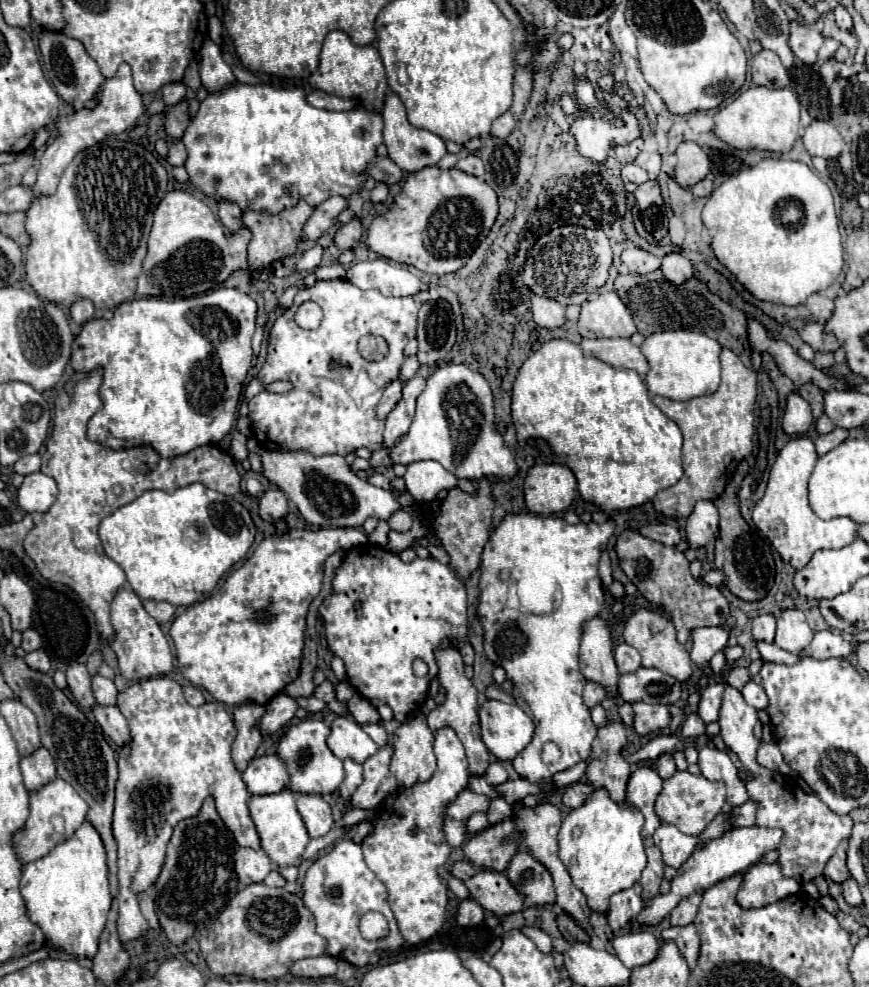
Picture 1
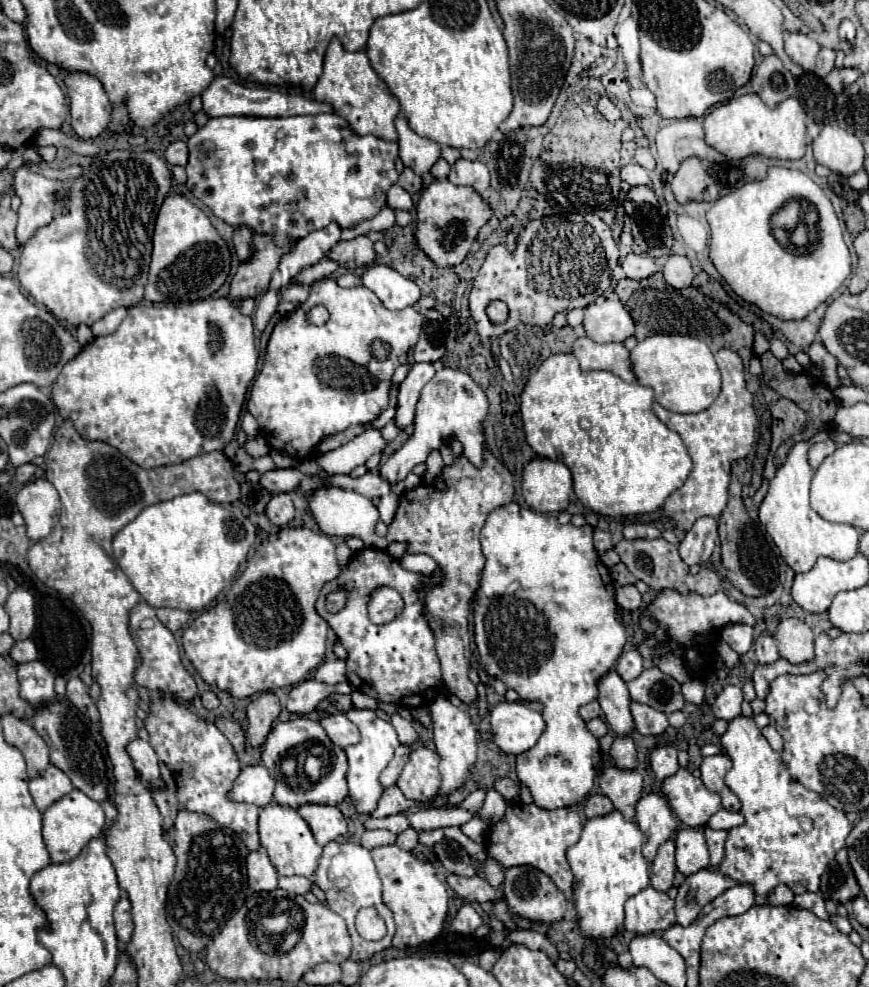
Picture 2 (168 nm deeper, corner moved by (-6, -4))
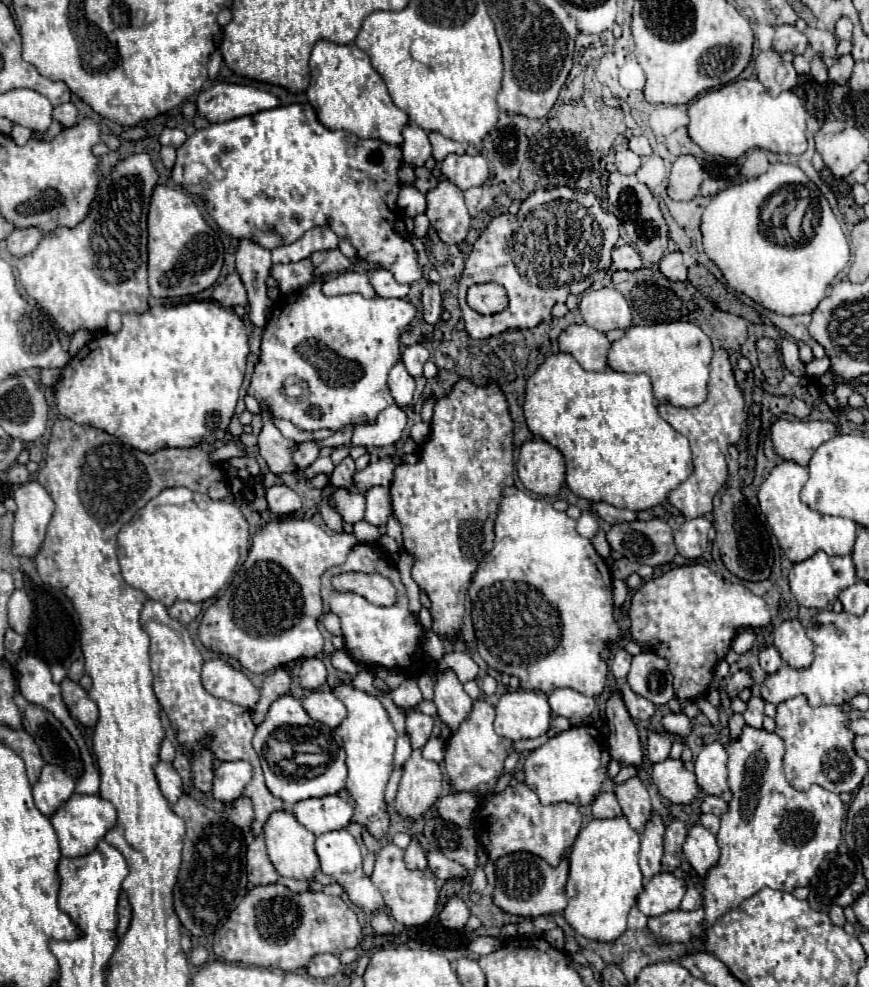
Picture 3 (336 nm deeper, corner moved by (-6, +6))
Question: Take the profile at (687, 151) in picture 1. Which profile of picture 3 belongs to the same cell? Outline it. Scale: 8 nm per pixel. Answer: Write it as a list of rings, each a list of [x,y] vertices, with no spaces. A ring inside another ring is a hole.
[[[682,155],[674,161],[666,193],[674,201],[690,201],[700,195],[702,167],[692,155]]]

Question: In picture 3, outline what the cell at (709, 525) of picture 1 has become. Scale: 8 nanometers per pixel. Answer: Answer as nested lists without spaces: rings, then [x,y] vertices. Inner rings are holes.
[[[696,517],[686,521],[678,533],[674,535],[674,543],[676,549],[682,557],[686,559],[696,559],[702,555],[702,547],[706,543],[706,533],[710,531],[710,521],[706,521],[704,517]]]

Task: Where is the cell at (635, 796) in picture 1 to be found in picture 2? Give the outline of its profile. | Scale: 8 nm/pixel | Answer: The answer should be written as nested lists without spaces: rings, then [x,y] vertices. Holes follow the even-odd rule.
[[[644,793],[636,805],[636,823],[646,837],[642,853],[652,861],[658,847],[676,833],[676,817],[672,815],[664,795]]]

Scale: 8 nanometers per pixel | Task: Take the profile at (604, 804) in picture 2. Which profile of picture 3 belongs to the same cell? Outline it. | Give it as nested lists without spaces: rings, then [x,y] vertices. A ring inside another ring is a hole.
[[[600,793],[594,803],[592,803],[592,815],[596,819],[612,819],[612,817],[620,817],[622,809],[616,801],[616,795],[612,793]]]

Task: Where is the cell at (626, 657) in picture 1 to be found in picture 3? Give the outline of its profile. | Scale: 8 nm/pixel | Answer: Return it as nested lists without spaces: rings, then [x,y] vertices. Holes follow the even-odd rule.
[[[620,649],[620,651],[614,655],[610,669],[612,669],[612,673],[614,673],[614,677],[616,677],[616,679],[624,679],[624,677],[628,675],[630,661],[632,661],[632,657],[630,657],[624,649]]]

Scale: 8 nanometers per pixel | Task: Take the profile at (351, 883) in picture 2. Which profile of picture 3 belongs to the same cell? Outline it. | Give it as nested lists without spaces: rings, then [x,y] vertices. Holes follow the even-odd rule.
[[[338,829],[338,831],[328,831],[324,835],[318,835],[316,837],[316,853],[320,857],[320,865],[322,865],[322,871],[326,875],[332,875],[338,879],[338,883],[344,887],[344,891],[348,893],[350,901],[354,905],[358,905],[362,911],[366,911],[368,915],[372,911],[380,911],[384,907],[384,901],[382,901],[382,895],[378,893],[378,889],[374,887],[374,883],[370,881],[370,877],[364,875],[362,871],[362,853],[360,853],[360,847],[358,843],[354,841],[354,837],[346,831],[346,829]]]

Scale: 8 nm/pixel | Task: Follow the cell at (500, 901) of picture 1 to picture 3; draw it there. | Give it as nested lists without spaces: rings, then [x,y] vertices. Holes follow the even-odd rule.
[[[426,851],[426,859],[428,859],[428,871],[442,881],[454,879],[454,877],[460,879],[468,873],[460,863],[444,857],[440,851]]]

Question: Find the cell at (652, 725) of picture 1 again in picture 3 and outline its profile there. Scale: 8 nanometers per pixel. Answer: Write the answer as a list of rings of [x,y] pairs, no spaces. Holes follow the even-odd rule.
[[[620,681],[618,687],[620,687],[620,693],[622,693],[622,701],[624,701],[624,705],[626,705],[626,709],[628,709],[628,713],[630,713],[632,719],[644,721],[644,719],[650,719],[652,717],[652,713],[654,713],[656,707],[650,701],[646,701],[644,697],[638,697],[630,689],[630,685],[626,681]]]

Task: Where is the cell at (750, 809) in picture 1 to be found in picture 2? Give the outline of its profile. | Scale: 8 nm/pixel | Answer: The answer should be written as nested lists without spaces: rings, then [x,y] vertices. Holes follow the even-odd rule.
[[[720,809],[716,815],[710,817],[710,827],[712,829],[724,829],[724,831],[730,831],[734,827],[740,827],[744,823],[744,815],[742,813],[730,813],[726,809]]]

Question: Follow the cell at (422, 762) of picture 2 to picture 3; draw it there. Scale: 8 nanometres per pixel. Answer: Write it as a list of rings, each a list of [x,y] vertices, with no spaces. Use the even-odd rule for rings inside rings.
[[[420,749],[412,751],[412,757],[404,765],[404,775],[398,785],[394,807],[404,819],[416,821],[438,801],[442,791],[442,771],[434,761],[426,761]]]

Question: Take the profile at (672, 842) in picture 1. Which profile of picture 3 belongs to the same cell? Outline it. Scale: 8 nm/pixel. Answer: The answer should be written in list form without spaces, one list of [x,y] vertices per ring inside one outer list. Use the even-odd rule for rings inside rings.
[[[694,825],[688,831],[686,843],[684,843],[684,855],[690,861],[690,865],[696,869],[700,877],[706,877],[708,871],[718,863],[720,849],[716,843],[716,837],[704,829],[702,825]]]

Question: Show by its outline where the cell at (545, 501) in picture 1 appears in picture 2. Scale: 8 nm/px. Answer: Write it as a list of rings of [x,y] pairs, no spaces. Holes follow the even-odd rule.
[[[534,459],[524,467],[522,495],[538,513],[564,511],[570,505],[572,489],[572,473],[560,461]]]

